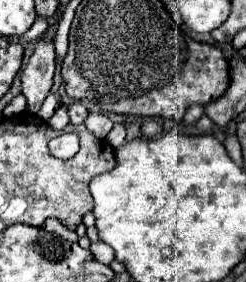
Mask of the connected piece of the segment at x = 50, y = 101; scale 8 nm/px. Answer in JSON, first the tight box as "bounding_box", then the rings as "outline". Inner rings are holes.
{"bounding_box":[37,92,60,122],"outline":[[[50,92],[45,98],[39,112],[37,113],[37,116],[39,116],[41,120],[45,120],[46,122],[52,117],[52,115],[54,115],[54,113],[57,111],[59,107],[60,104],[58,100]]]}

